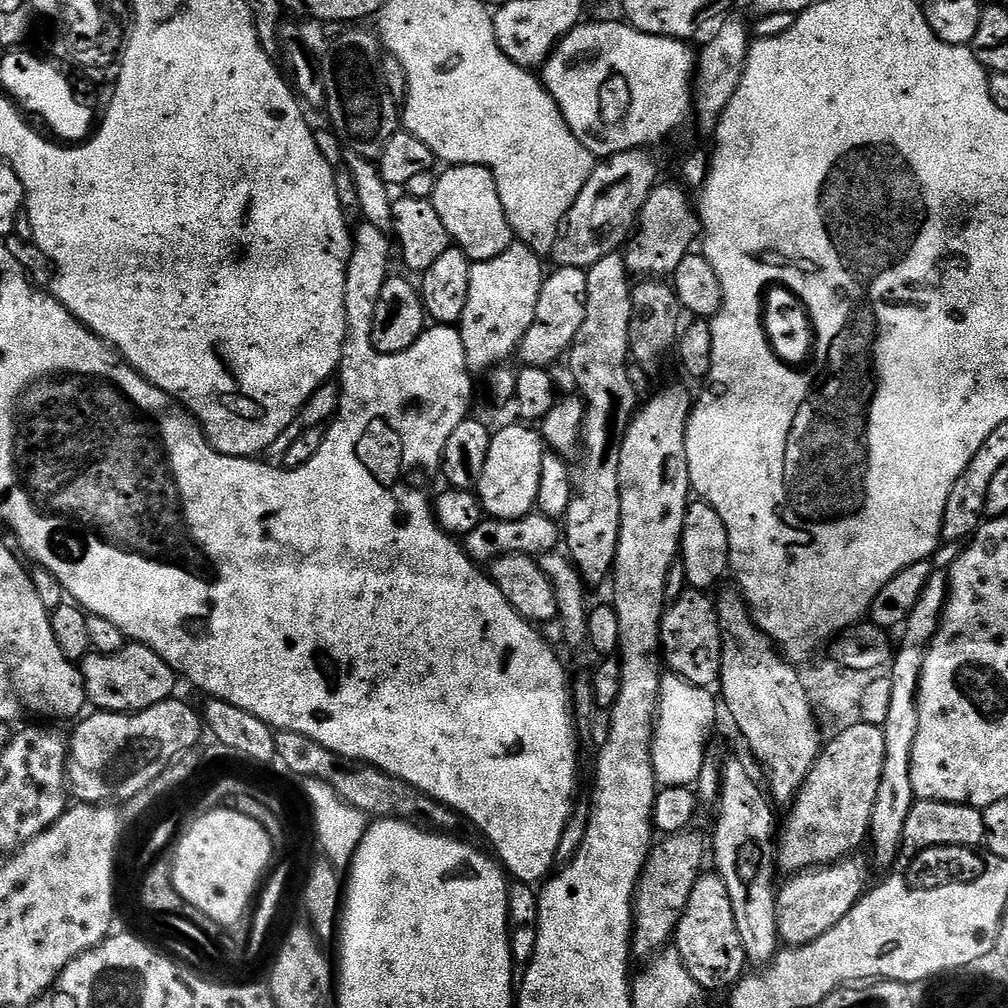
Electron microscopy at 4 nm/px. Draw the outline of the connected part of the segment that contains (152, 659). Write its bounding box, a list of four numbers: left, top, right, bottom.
[79,642,178,714]

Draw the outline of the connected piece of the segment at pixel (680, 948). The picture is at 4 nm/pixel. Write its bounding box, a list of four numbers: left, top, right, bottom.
[674,871,746,990]

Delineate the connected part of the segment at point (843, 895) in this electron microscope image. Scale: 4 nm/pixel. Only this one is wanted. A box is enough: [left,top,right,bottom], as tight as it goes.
[776,854,869,947]

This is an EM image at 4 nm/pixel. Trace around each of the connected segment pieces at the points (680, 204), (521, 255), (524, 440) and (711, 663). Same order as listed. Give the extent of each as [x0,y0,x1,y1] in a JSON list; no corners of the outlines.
[[623,183,702,278],[458,242,546,374],[475,422,546,520],[660,590,722,689]]

